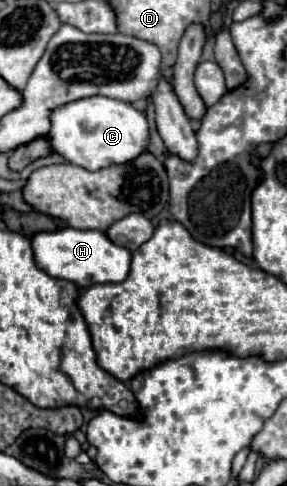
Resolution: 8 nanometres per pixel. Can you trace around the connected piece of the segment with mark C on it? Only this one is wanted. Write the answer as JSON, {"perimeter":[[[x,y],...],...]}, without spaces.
{"perimeter":[[[102,95],[70,101],[66,105],[52,109],[50,131],[46,135],[54,153],[62,155],[66,161],[80,165],[88,171],[98,171],[108,165],[136,159],[140,151],[146,151],[148,137],[150,129],[142,111],[136,111],[124,101]]]}

